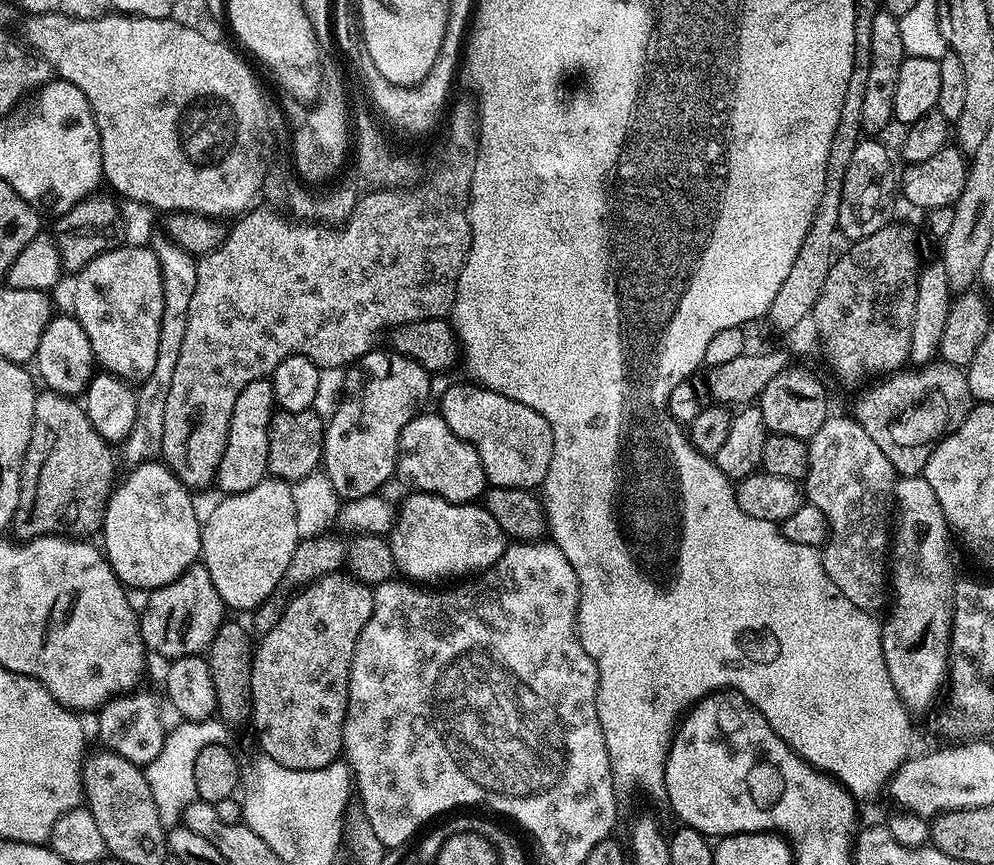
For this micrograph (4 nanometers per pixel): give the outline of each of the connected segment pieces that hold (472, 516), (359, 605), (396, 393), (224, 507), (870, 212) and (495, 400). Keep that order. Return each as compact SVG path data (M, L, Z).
M413 491L408 495L412 496L406 497L404 505L399 505L395 513L395 524L390 531L390 543L396 567L401 573L405 572L408 575L405 577L409 581L448 580L451 576L468 578L498 562L506 547L506 537L498 522L494 522L494 518L490 518L488 511L479 503L451 504L449 500L433 496L430 492Z
M343 571L335 572L329 576L323 576L321 580L315 580L309 588L301 588L293 596L292 601L286 606L282 618L274 627L267 629L264 636L254 648L252 658L252 673L250 674L250 690L252 691L252 718L251 727L256 727L256 736L260 739L260 748L265 757L278 762L280 766L288 767L290 770L318 770L330 763L339 761L342 756L344 746L344 715L348 709L348 683L350 682L350 670L352 669L352 659L358 638L362 634L362 626L372 613L372 588L353 576L345 574Z
M373 350L361 356L347 369L347 380L343 384L343 397L337 410L331 413L324 433L324 458L322 470L329 476L333 488L341 501L365 498L381 491L383 484L396 475L396 451L400 431L412 417L421 411L432 392L430 374L419 364L401 352Z
M265 478L258 482L258 486L254 486L254 490L220 498L224 500L213 506L208 517L203 517L200 529L200 560L210 574L210 582L214 582L214 590L218 590L229 609L255 610L274 590L274 586L278 586L282 574L286 574L286 566L290 566L290 558L294 558L294 550L301 541L292 487L289 481Z
M861 139L851 155L850 166L847 167L846 180L842 187L842 202L839 207L838 224L839 235L845 236L845 241L855 242L874 234L874 230L882 230L884 224L889 223L892 212L892 203L898 200L898 172L892 169L892 156L888 153L888 148L884 144L879 144L879 139Z
M475 382L463 383L452 384L441 394L438 415L458 438L478 450L485 481L492 486L539 489L546 478L546 470L550 470L550 458L554 458L550 422L530 410L530 406L522 406L522 402L514 402Z

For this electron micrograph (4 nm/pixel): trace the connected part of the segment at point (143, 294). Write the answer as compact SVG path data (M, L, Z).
M121 246L98 254L98 258L75 273L76 289L72 292L72 304L76 307L76 321L82 330L86 330L86 338L90 338L93 361L99 367L101 364L105 373L129 382L139 382L150 378L154 361L158 359L158 330L162 326L162 274L151 247L128 247Z

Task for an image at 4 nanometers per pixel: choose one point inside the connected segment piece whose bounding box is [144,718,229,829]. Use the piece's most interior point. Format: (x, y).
(171, 773)

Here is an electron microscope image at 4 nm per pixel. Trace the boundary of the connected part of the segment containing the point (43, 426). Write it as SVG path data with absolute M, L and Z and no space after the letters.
M47 390L37 391L30 446L20 470L20 497L10 525L21 541L40 536L92 538L101 531L104 511L117 483L113 445L94 430L83 403Z

